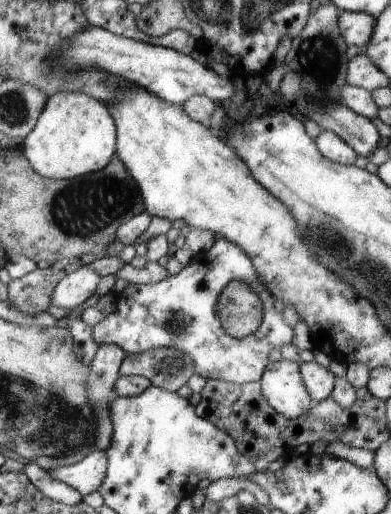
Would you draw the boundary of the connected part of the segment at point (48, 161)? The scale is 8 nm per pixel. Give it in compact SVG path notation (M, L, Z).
M57 92L49 97L37 124L31 133L23 139L21 148L25 150L35 172L51 180L73 180L73 178L91 175L106 168L117 156L118 130L117 122L111 116L104 103L87 94L69 94Z

